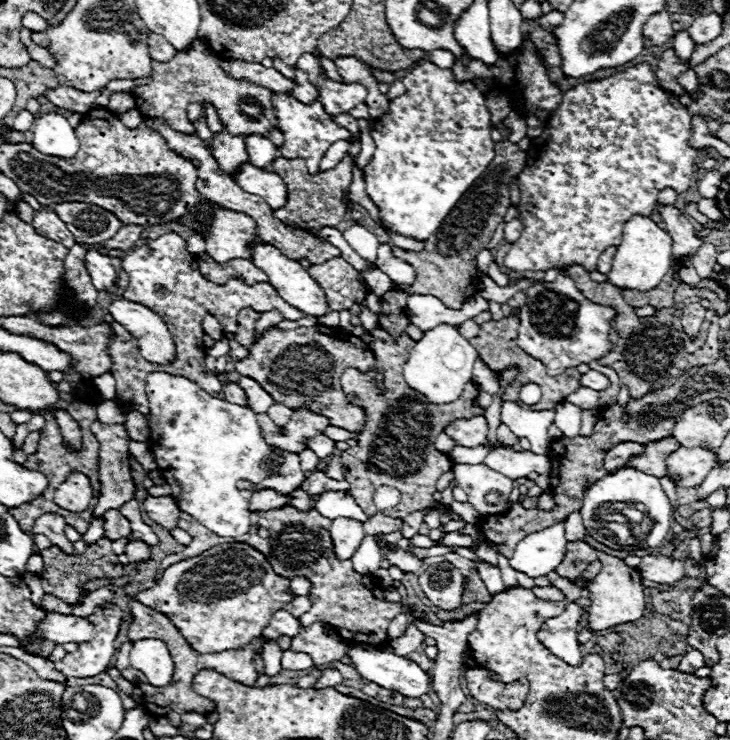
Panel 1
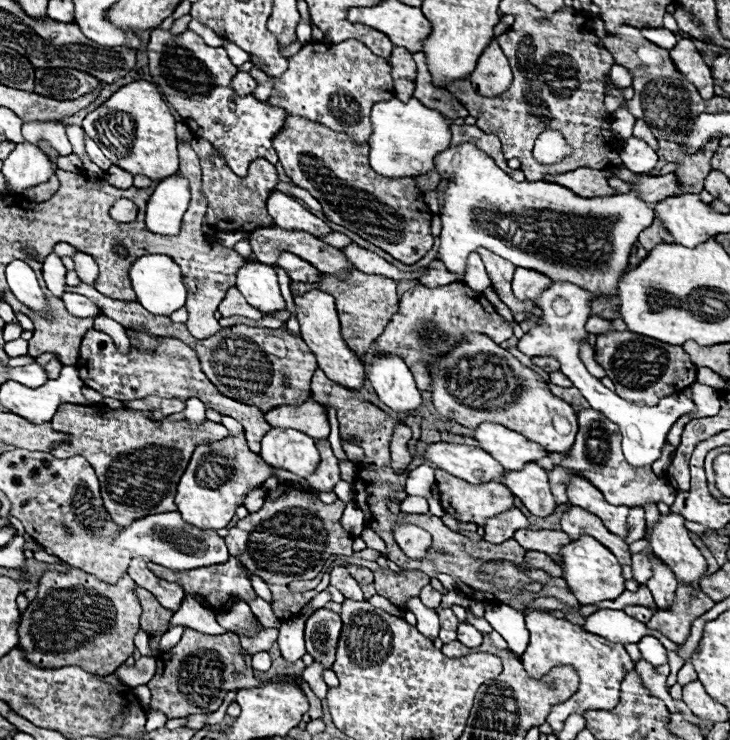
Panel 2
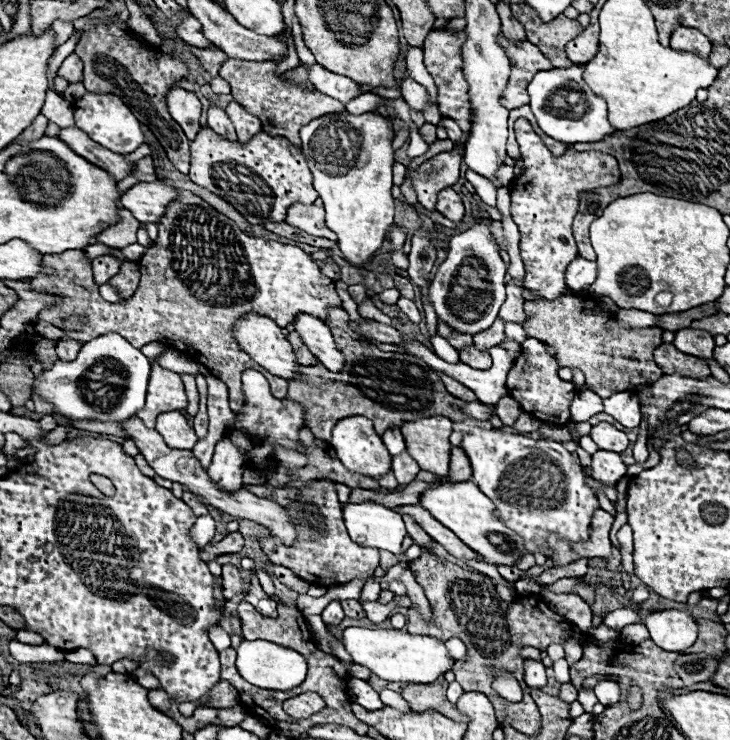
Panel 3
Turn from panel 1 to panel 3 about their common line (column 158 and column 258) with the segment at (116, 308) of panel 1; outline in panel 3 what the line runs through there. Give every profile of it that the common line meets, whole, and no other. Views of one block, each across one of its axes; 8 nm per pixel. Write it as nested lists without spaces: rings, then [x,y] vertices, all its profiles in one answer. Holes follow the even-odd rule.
[[[244,316],[236,322],[234,338],[262,368],[284,380],[298,380],[300,364],[282,328],[264,316]]]

